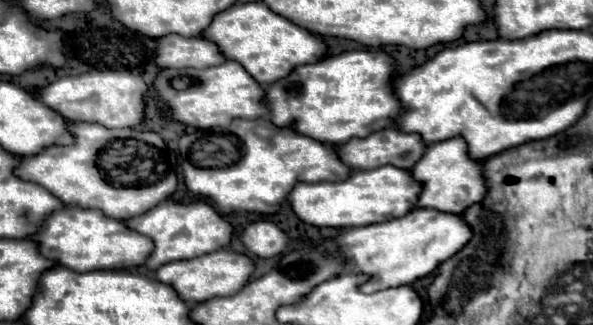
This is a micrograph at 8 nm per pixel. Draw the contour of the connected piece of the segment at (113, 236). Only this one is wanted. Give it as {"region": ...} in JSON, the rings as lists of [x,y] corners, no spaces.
{"region":[[[67,206],[61,212],[53,212],[53,216],[45,220],[45,228],[37,232],[37,242],[45,258],[73,268],[75,272],[137,270],[155,248],[151,238],[131,230],[123,220],[109,218],[101,210],[85,210],[79,206]]]}

